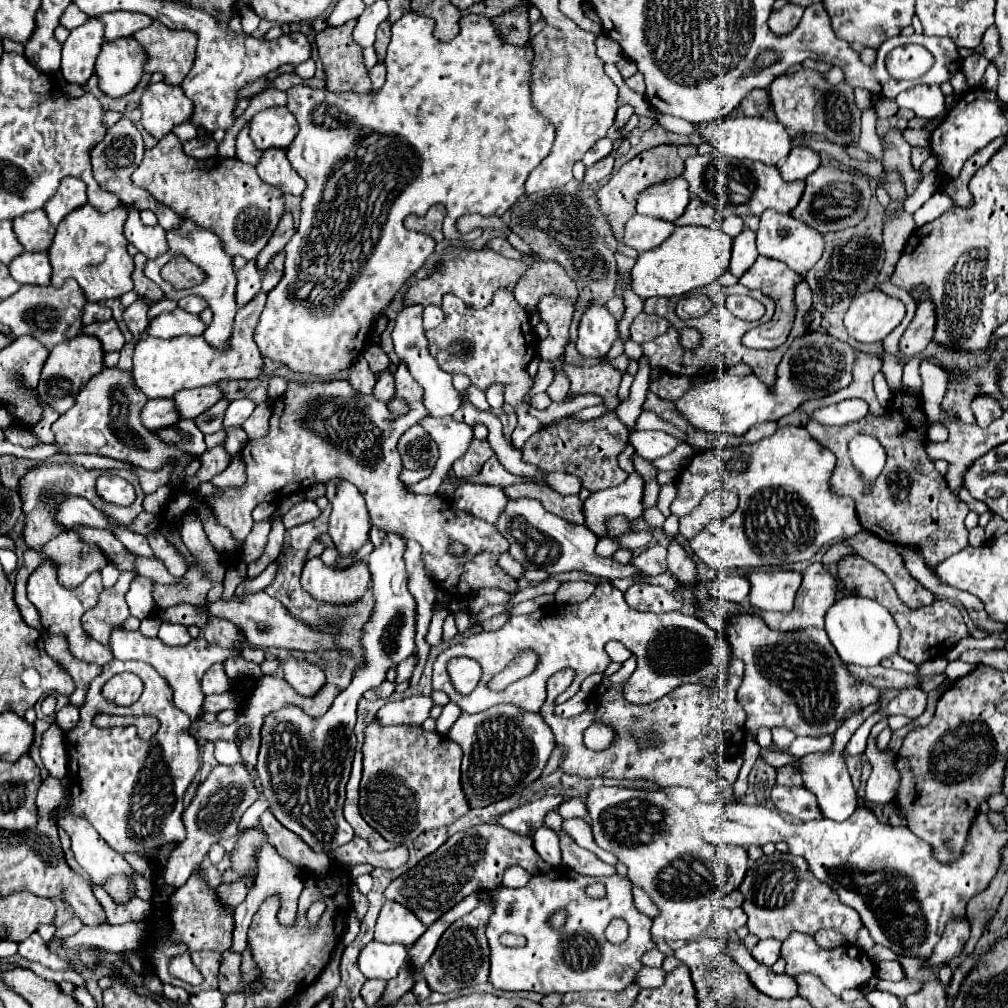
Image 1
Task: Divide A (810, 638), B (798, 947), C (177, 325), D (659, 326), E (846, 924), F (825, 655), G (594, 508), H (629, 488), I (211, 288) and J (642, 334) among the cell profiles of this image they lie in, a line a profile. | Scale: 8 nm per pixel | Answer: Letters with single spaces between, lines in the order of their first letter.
A F
B
C
D J
E
G H
I

